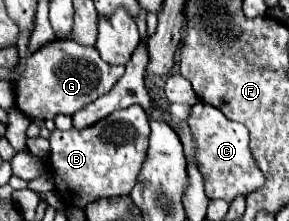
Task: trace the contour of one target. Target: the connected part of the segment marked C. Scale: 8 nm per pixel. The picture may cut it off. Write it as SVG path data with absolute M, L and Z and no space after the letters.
M206 102L192 106L188 124L192 126L192 134L196 138L196 150L200 152L200 170L204 172L206 196L210 200L222 198L226 202L232 202L238 194L250 194L264 184L264 176L260 174L250 152L248 130L242 124L228 120L218 108Z

